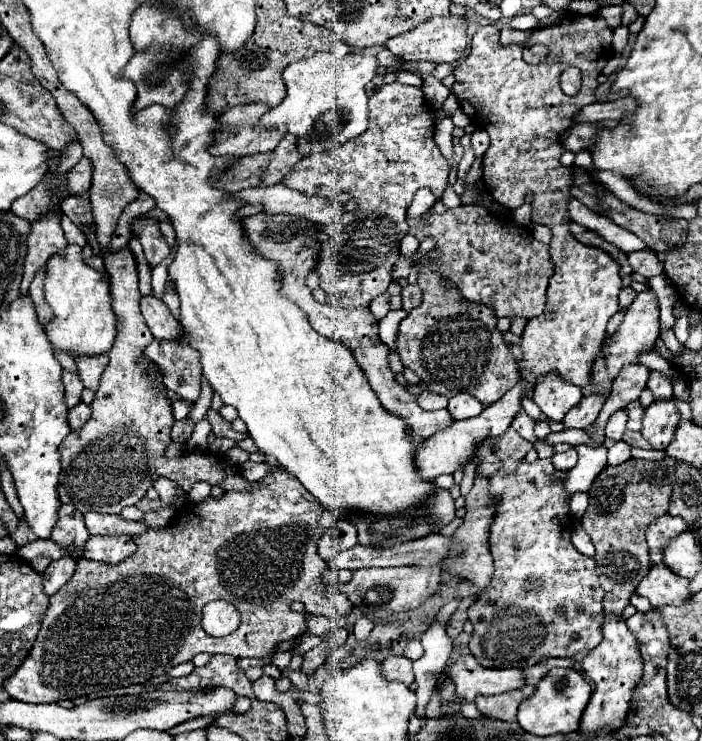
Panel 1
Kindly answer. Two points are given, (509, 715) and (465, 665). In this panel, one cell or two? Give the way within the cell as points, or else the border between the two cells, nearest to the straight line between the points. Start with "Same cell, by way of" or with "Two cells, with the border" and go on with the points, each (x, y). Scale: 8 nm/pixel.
Two cells, with the border (474, 702), (474, 700), (478, 696), (503, 694), (504, 692), (510, 692), (510, 690), (523, 688), (525, 685), (528, 684)

